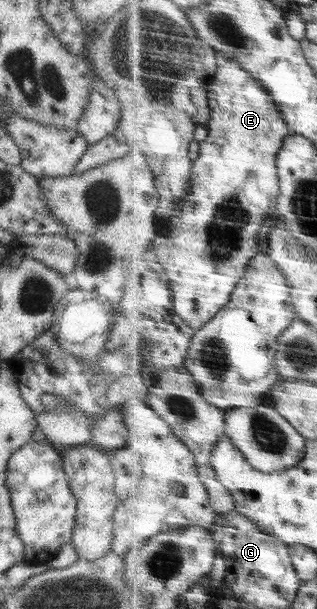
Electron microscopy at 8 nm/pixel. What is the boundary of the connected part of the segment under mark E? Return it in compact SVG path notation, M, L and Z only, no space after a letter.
M226 57L226 60L220 63L220 69L215 86L210 91L213 100L211 104L213 108L213 117L211 117L211 121L207 124L209 125L211 133L209 133L209 137L204 142L201 142L202 155L200 159L194 161L193 188L191 195L187 195L187 197L183 199L179 215L173 215L173 219L171 219L172 222L167 225L167 228L171 227L171 231L173 231L171 237L167 237L167 239L161 239L161 237L159 237L159 239L157 239L157 247L155 247L155 249L157 249L156 252L159 253L159 259L161 259L161 263L163 263L163 267L167 269L167 273L169 273L169 277L171 277L171 285L173 285L173 291L175 291L174 301L175 305L177 305L177 313L179 313L191 327L195 327L195 329L205 327L205 325L211 322L211 319L231 301L231 295L233 295L235 287L239 285L239 281L243 279L247 265L251 263L253 257L259 255L259 246L262 245L261 230L263 230L263 224L269 221L269 216L271 216L271 214L279 213L280 210L279 196L281 196L282 184L279 175L278 156L284 147L286 138L292 134L281 106L275 101L275 97L271 95L269 89L258 79L255 79L251 71L247 71L239 61L229 59L229 57Z

